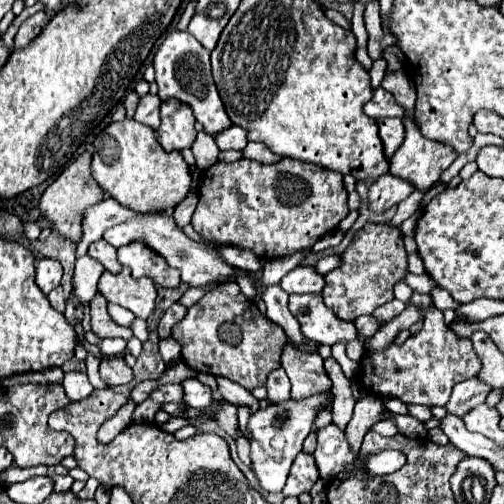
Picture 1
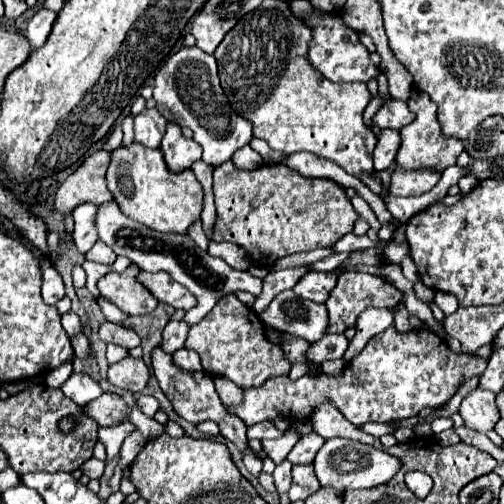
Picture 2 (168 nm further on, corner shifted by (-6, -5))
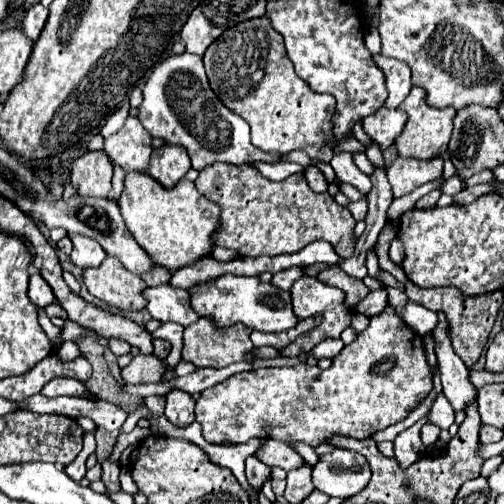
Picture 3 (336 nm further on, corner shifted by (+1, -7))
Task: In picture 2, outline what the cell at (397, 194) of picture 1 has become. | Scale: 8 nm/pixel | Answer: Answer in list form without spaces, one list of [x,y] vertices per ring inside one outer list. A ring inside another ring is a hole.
[[[394,170],[390,182],[392,196],[420,196],[432,190],[440,180],[440,172],[436,170]]]

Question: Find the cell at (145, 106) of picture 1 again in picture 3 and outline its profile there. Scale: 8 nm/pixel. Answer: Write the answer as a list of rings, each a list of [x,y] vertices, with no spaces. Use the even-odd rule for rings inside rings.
[[[129,116],[119,132],[105,138],[103,150],[125,172],[147,172],[151,156],[151,136],[135,116]]]

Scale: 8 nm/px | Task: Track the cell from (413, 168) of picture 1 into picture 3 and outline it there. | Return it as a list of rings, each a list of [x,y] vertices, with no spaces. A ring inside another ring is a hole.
[[[419,86],[411,88],[411,94],[401,102],[399,110],[407,112],[409,120],[401,132],[401,136],[395,140],[397,152],[403,158],[419,158],[419,160],[429,160],[439,156],[443,150],[447,150],[451,130],[453,130],[453,116],[455,108],[433,108],[425,100],[425,90]]]

